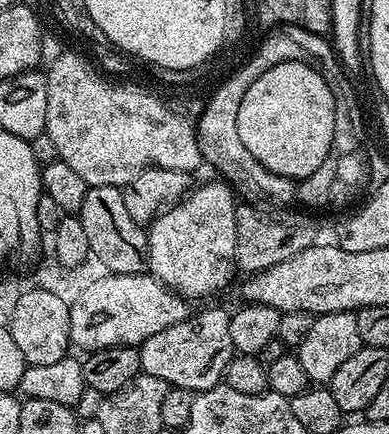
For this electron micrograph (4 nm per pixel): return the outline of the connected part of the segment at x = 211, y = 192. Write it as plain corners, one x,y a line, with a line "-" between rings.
225,181
195,185
177,204
167,206
148,226
148,270
159,282
187,299
222,290
236,275
236,195

